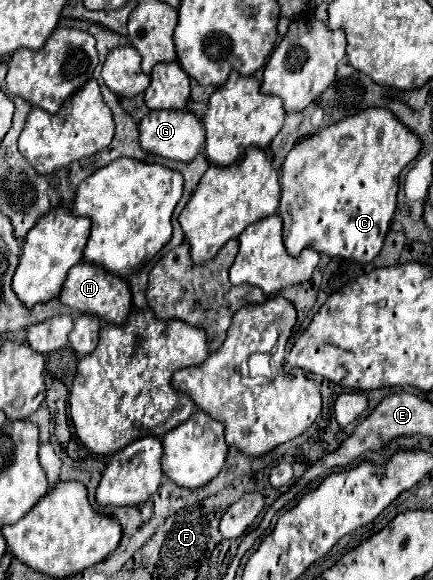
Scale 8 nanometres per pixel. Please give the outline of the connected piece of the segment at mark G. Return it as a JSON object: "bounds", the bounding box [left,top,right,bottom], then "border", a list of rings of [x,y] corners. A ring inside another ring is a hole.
{"bounds":[139,110,205,162],"border":[[[151,110],[139,122],[139,142],[147,152],[159,154],[163,158],[191,162],[205,142],[205,128],[197,120],[197,116],[189,110]]]}

